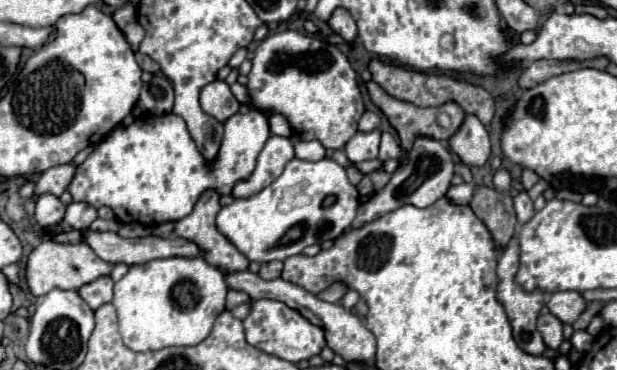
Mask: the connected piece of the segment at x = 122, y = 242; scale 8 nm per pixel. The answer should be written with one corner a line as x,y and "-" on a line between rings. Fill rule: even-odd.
82,230
84,242
104,260
110,264
146,264
156,258
172,258
172,256
182,256
182,258
192,258
192,256
204,256
204,252
190,240
170,236
170,238
158,238
158,236
144,236
144,238
120,238
116,232
92,232
92,230

